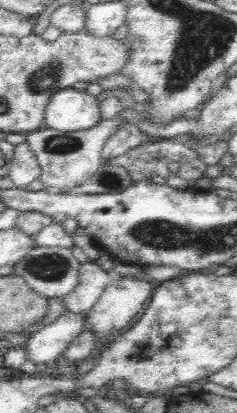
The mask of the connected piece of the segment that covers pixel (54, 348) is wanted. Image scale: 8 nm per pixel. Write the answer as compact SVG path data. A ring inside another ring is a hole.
M62 313L54 322L36 330L26 343L26 359L34 365L48 365L56 361L67 348L68 342L74 340L85 330L84 314Z

